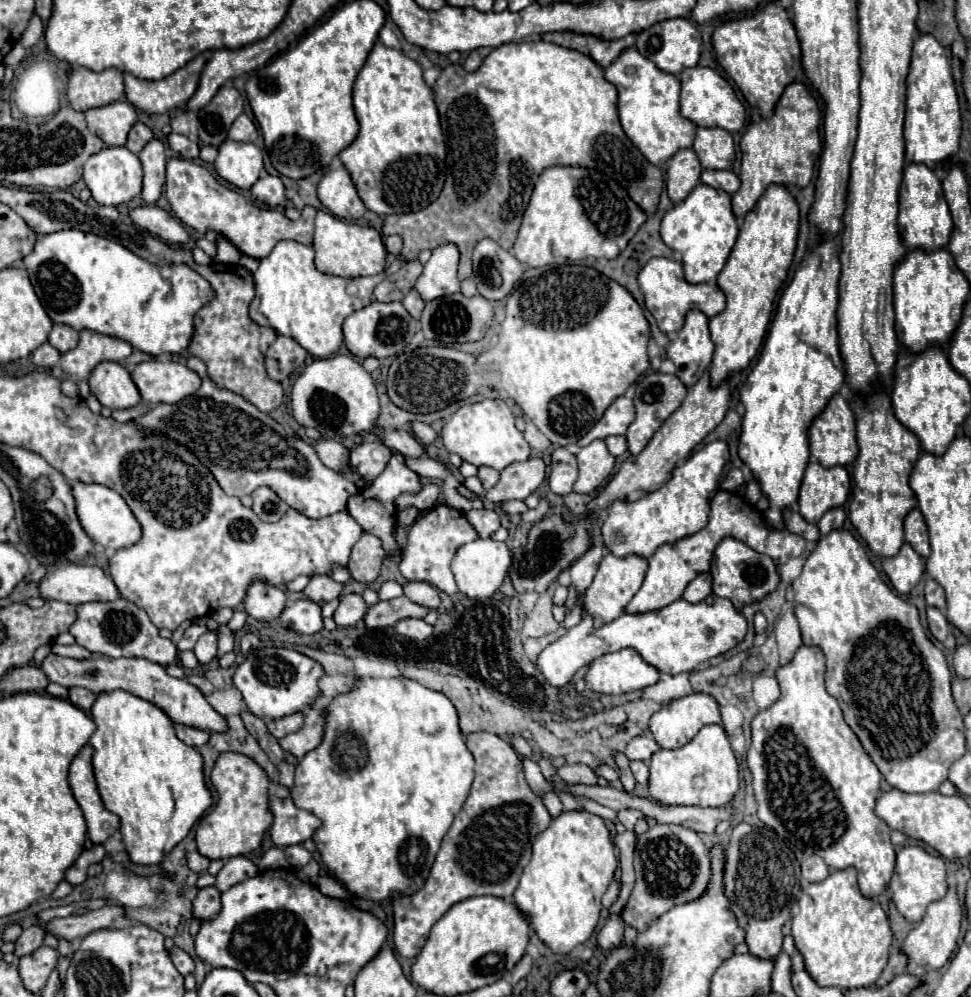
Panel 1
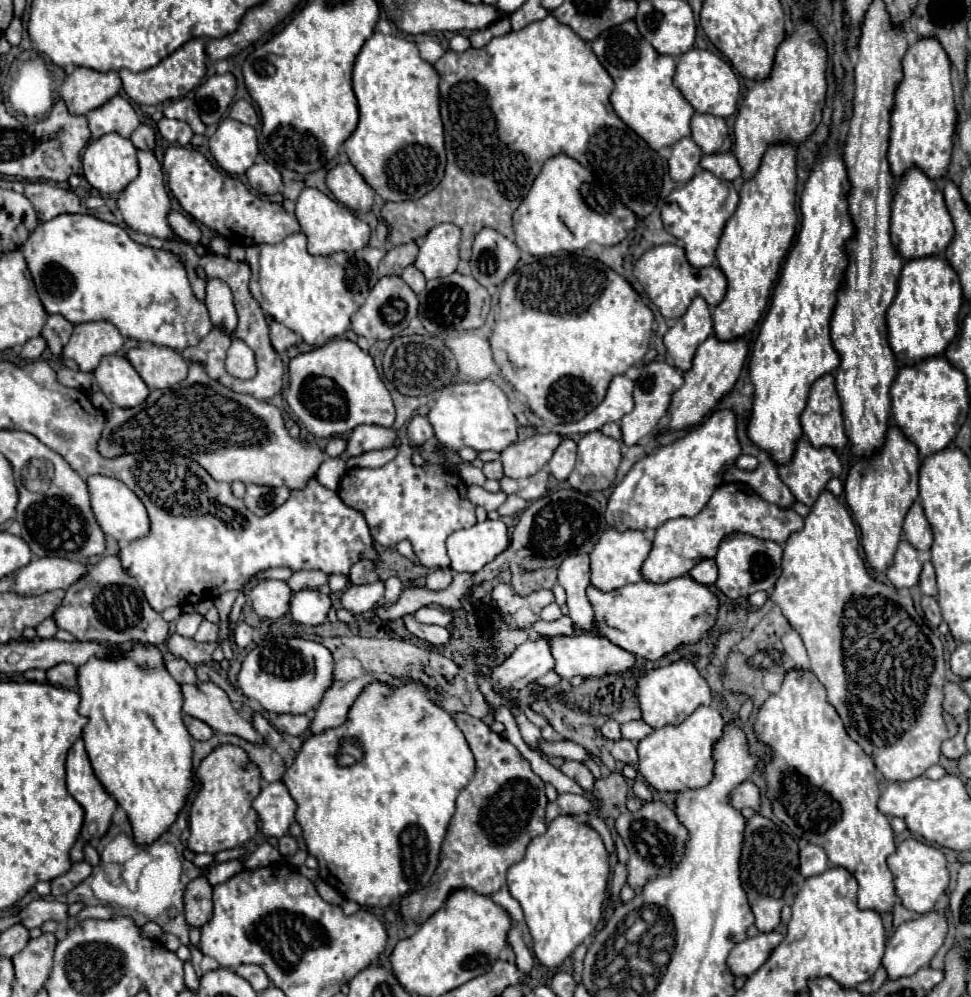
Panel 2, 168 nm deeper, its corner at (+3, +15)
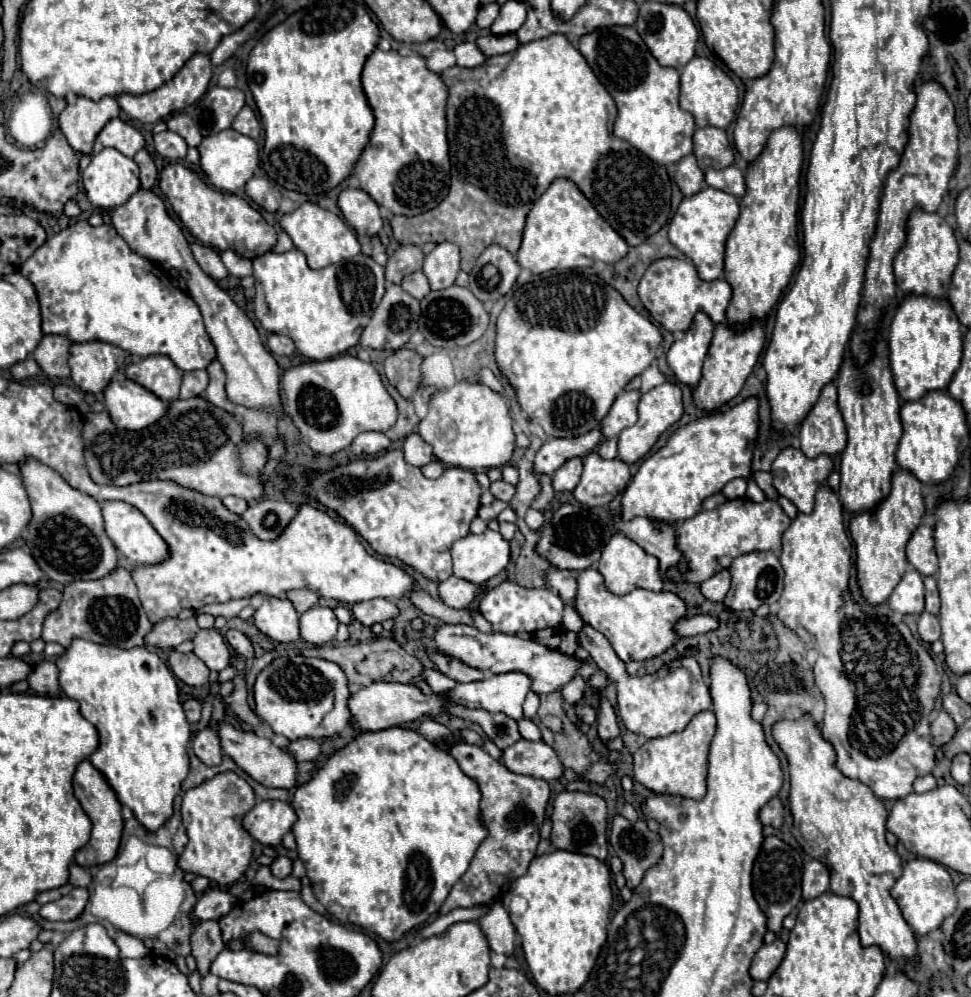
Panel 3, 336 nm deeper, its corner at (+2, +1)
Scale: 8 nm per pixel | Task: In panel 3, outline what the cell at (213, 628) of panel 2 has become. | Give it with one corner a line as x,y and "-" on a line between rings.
201,629
195,639
193,653
213,671
223,671
229,665
229,647
223,639
223,635
215,629

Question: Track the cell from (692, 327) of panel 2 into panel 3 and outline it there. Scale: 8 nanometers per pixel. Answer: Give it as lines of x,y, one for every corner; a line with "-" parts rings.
699,311
683,339
675,341
667,351
667,363
681,383
691,387
699,383
703,359
713,337
713,327
713,321
703,311

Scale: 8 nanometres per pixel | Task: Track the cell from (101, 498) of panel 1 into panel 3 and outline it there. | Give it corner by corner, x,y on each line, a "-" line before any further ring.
103,501
103,519
105,519
105,533
113,541
115,549
123,553
133,565
151,565
161,563
167,559
167,543
161,539
161,535
153,529
153,525
147,521
147,517
133,505
125,501

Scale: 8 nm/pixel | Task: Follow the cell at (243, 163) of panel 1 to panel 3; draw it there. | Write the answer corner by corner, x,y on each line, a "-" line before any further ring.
225,129
217,135
205,137
203,143
199,145
199,153
201,153
201,167
207,173
209,181
217,189
229,191
229,193
237,193
239,189
243,189
245,183
253,177
253,173
259,165
259,147
257,147
257,143
251,137
241,135
233,129

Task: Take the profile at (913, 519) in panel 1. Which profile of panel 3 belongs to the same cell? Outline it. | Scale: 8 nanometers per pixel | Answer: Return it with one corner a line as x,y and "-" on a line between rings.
919,525
907,543
907,561
921,575
937,573
937,555
933,547
933,529
927,525

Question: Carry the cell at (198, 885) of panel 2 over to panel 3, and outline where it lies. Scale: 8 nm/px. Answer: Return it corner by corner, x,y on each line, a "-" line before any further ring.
199,921
193,927
191,949
193,949
193,957
197,959
197,969
201,975
205,975
209,971
211,961
219,955
219,951
223,947
225,945
221,941
221,931
219,931
217,921

